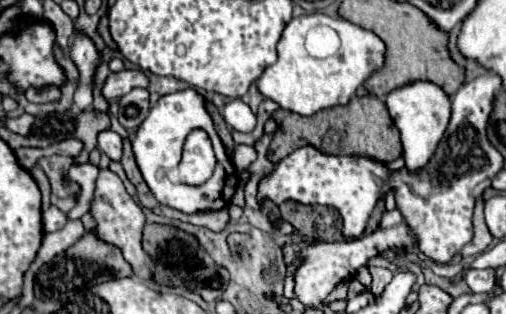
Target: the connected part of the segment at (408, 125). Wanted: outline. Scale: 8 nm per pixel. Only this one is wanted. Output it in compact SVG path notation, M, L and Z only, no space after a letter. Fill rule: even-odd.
M415 82L415 84L407 84L407 86L391 92L387 96L385 104L389 108L389 114L395 122L395 126L401 132L405 168L407 168L407 172L415 174L427 166L427 162L431 160L431 156L437 150L439 140L443 138L443 132L445 132L445 128L449 124L449 116L451 116L451 100L437 84Z

